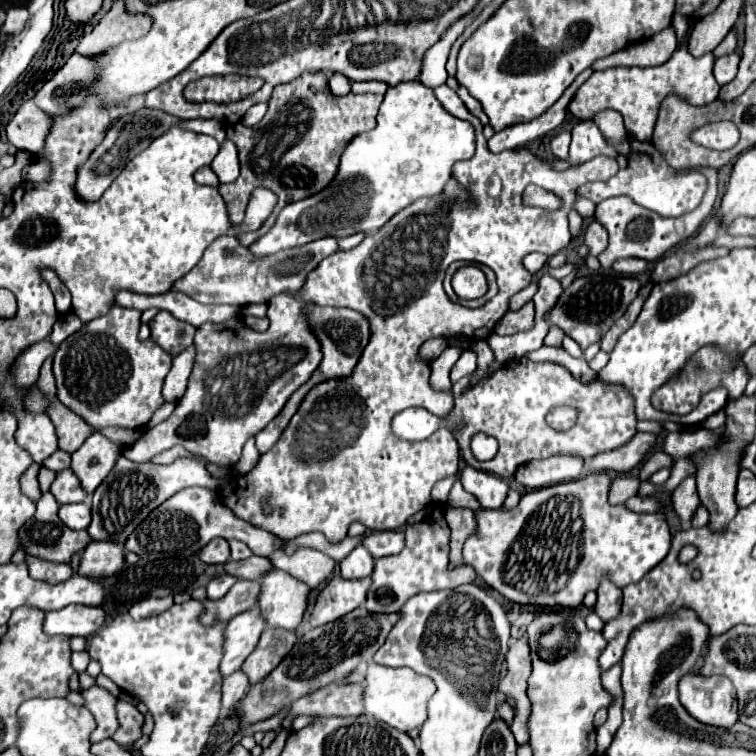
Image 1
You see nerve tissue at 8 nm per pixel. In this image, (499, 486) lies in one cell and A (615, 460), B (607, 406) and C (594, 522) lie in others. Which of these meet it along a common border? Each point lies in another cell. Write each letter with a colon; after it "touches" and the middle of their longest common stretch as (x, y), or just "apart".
A: apart
B: touches (487, 472)
C: touches (491, 508)

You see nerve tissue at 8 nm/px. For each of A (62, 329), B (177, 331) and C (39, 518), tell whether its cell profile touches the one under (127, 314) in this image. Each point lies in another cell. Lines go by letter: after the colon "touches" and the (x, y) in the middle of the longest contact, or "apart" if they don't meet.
A: touches (69, 335)
B: touches (161, 347)
C: apart

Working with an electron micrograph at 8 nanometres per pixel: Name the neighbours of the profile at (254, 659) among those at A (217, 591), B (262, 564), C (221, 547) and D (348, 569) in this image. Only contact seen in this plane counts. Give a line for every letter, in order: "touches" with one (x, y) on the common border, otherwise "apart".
A: apart
B: apart
C: apart
D: apart

